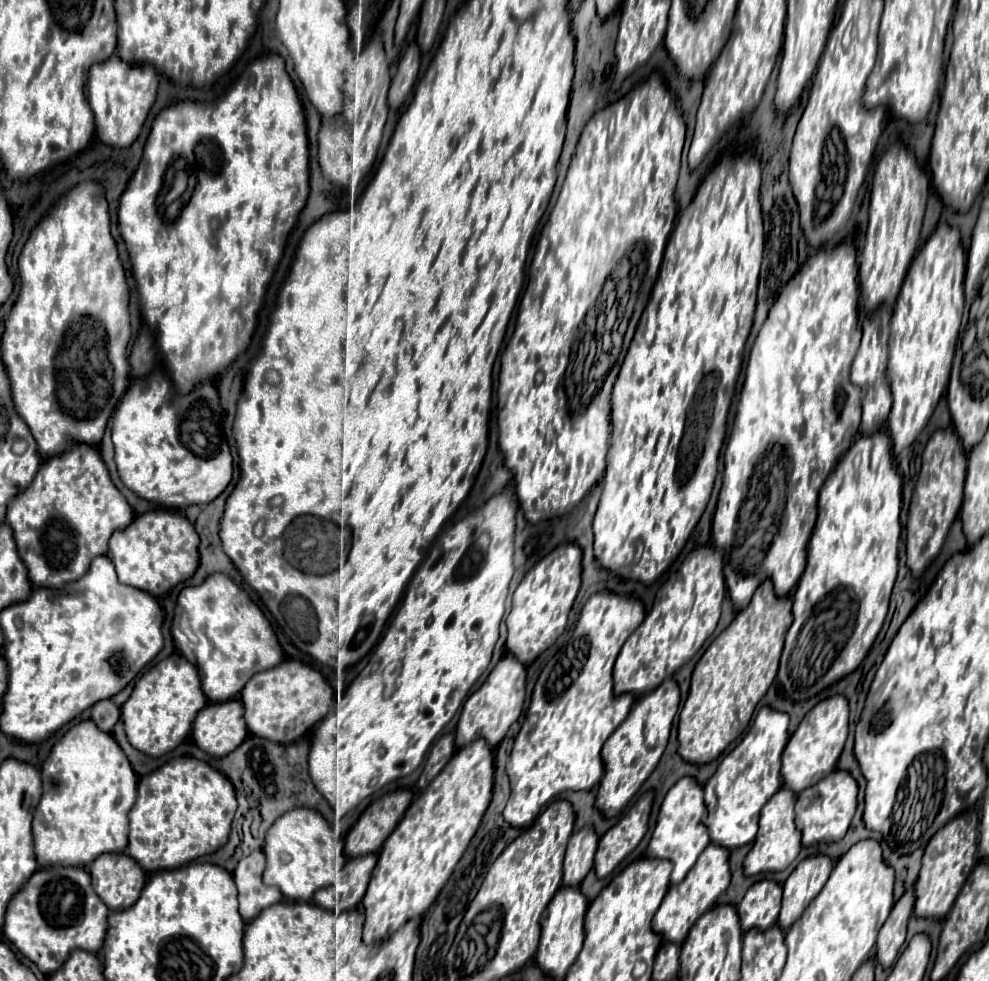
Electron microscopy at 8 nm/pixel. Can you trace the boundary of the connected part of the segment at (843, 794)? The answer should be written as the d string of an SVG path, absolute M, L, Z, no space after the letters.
M833 771L823 781L813 785L805 795L797 797L797 827L801 831L801 843L805 847L817 845L821 841L835 843L841 841L851 825L857 809L857 783L847 771Z

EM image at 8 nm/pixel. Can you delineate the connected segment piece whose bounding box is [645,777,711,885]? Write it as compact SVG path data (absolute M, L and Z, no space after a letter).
M683 777L679 779L669 793L665 795L661 803L661 811L657 817L657 827L651 835L649 847L645 851L645 857L649 859L669 859L673 863L673 873L671 873L671 883L677 885L685 879L689 869L695 865L703 849L711 843L707 829L703 829L701 819L705 817L705 803L703 803L703 787L697 785L693 777Z

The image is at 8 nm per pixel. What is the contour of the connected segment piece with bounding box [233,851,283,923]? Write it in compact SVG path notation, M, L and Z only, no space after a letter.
M255 851L249 857L241 859L237 869L233 871L233 879L239 889L239 913L245 923L255 919L263 909L283 901L283 893L279 889L263 883L263 871L263 851Z

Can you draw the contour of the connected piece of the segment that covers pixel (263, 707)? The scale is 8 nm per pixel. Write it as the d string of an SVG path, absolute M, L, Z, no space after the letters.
M283 661L275 669L257 673L241 691L241 703L245 709L245 721L249 731L257 737L263 737L281 745L287 745L305 737L309 729L313 729L329 713L333 691L335 698L343 697L347 668L331 669L334 673L334 681L337 680L337 684L331 684L335 690L327 685L327 681L319 671L315 671L313 667L301 661Z

